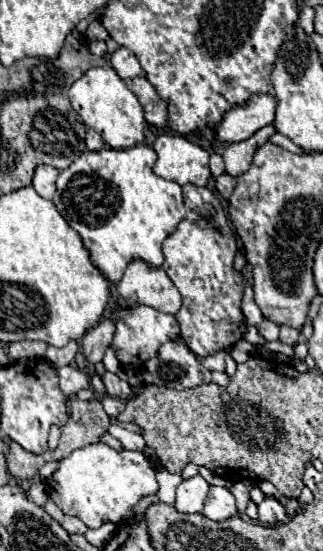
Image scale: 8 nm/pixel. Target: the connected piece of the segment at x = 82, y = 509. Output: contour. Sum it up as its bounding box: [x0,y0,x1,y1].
[48,442,158,528]

